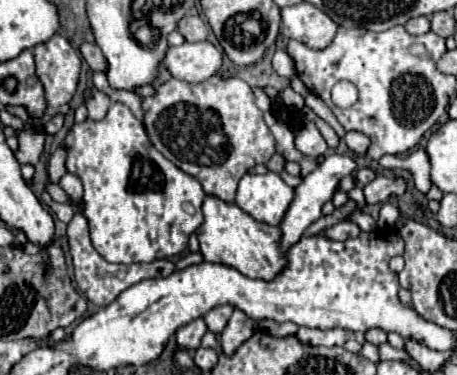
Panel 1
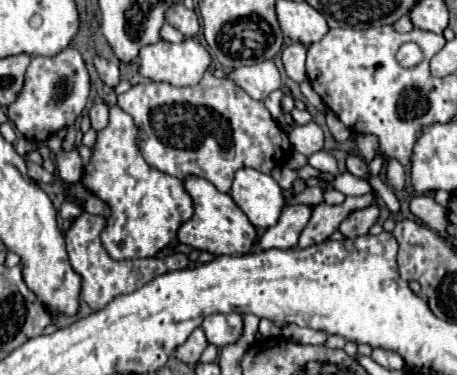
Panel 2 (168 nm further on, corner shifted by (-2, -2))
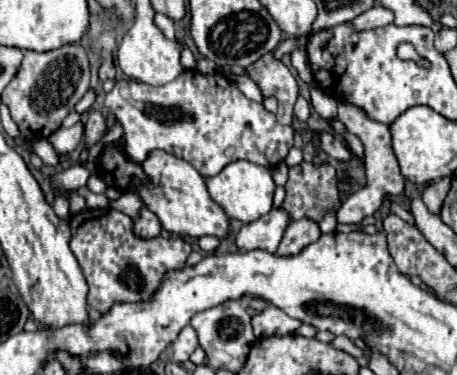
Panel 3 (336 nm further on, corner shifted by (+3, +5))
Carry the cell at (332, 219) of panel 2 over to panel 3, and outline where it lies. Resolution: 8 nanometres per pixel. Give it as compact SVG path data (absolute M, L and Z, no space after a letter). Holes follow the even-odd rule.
M311 218L295 220L289 224L289 228L287 228L287 232L277 248L277 254L279 256L297 254L307 244L319 240L319 236L321 236L321 230L319 230L319 224L315 220L311 220Z

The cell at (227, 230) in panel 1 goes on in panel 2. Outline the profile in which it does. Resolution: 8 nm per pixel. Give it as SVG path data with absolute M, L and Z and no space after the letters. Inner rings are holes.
M188 175L184 179L184 189L192 197L194 215L190 217L190 221L178 227L176 237L180 243L186 243L200 251L210 251L214 255L234 255L234 253L244 255L252 249L256 241L256 229L248 221L248 217L238 209L238 205L232 201L230 195L220 193L210 181L196 175Z

